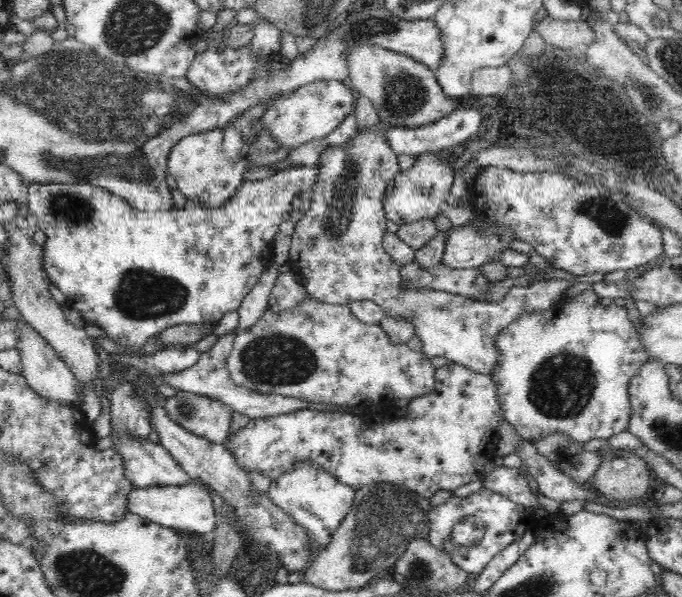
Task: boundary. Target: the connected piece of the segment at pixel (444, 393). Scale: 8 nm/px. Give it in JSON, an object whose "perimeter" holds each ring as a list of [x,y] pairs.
{"perimeter":[[[448,362],[435,370],[434,392],[418,396],[406,408],[393,414],[378,416],[366,414],[366,422],[353,413],[318,412],[300,410],[282,416],[249,419],[248,426],[240,428],[233,435],[229,433],[223,446],[233,455],[236,463],[247,472],[259,470],[278,480],[282,474],[290,472],[296,464],[317,464],[335,476],[342,484],[356,490],[374,483],[399,484],[417,492],[421,498],[428,499],[438,490],[456,490],[475,480],[482,480],[486,474],[484,466],[496,456],[500,426],[505,420],[498,397],[498,388],[490,375],[482,375],[461,364]]]}

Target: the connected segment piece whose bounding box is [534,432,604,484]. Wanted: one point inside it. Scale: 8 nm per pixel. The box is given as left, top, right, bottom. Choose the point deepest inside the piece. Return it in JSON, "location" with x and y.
{"location":[569,457]}

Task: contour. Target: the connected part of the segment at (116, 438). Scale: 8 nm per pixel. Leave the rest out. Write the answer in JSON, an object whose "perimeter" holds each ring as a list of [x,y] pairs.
{"perimeter":[[[111,434],[113,447],[123,457],[124,475],[128,477],[132,486],[136,488],[150,488],[159,486],[182,486],[190,484],[191,478],[182,470],[182,467],[172,459],[172,455],[162,447],[149,440],[134,439],[127,434]]]}

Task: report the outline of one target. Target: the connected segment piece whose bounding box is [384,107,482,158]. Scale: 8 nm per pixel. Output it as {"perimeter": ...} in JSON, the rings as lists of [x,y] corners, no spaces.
{"perimeter":[[[460,107],[451,115],[443,116],[440,120],[430,124],[417,127],[389,127],[389,130],[384,132],[384,137],[398,156],[408,154],[408,156],[416,158],[425,152],[442,151],[444,148],[459,145],[467,139],[476,139],[481,122],[482,116],[480,116],[479,108]]]}

